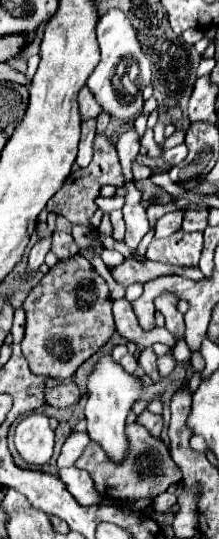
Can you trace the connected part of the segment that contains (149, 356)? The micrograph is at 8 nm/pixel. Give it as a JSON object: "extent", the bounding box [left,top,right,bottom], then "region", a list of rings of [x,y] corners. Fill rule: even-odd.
{"extent":[140,348,160,384],"region":[[[150,348],[140,354],[140,366],[142,366],[144,372],[152,378],[154,384],[160,382],[160,374],[158,374],[158,368],[156,368],[156,354],[154,354]]]}

